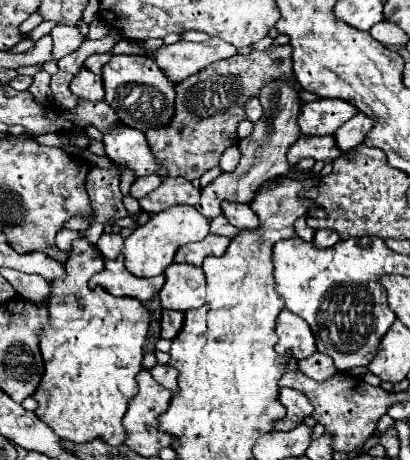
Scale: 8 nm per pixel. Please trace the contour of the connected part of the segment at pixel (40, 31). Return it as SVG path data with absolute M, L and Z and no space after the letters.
M41 23L41 25L37 25L31 33L27 33L27 35L23 35L23 39L29 39L29 41L33 41L33 43L37 43L41 37L45 37L51 29L55 27L55 23Z

